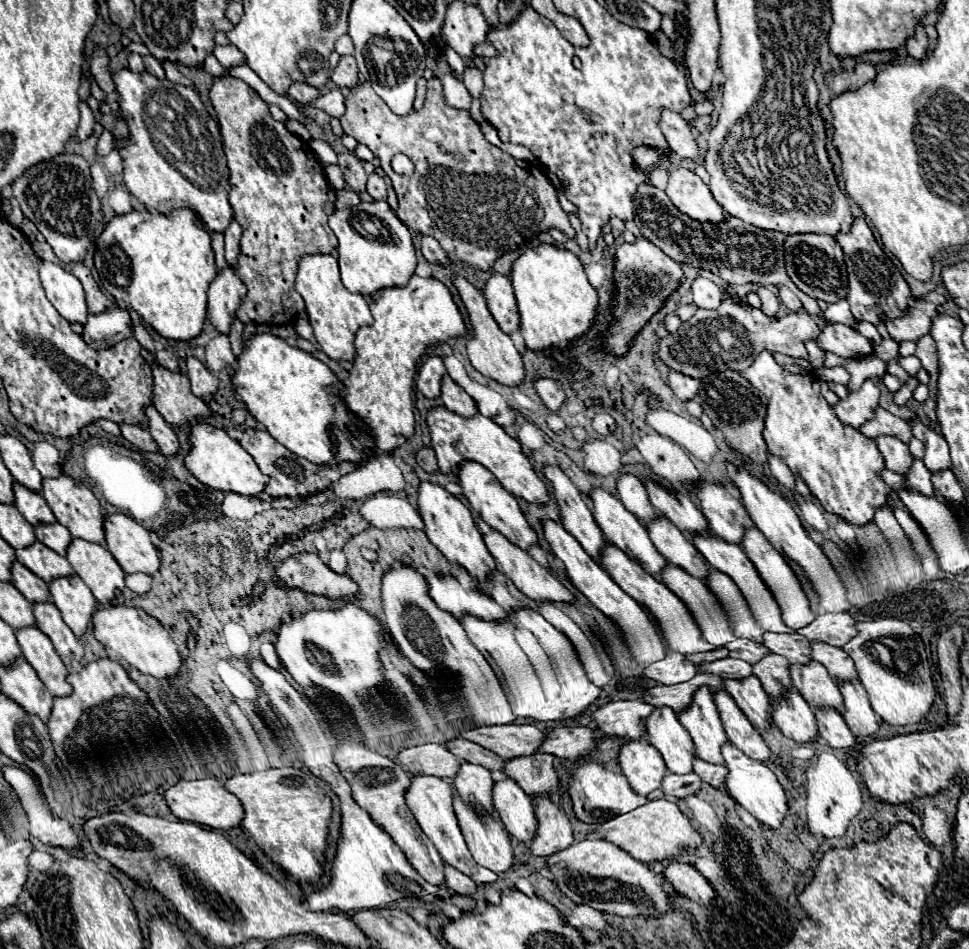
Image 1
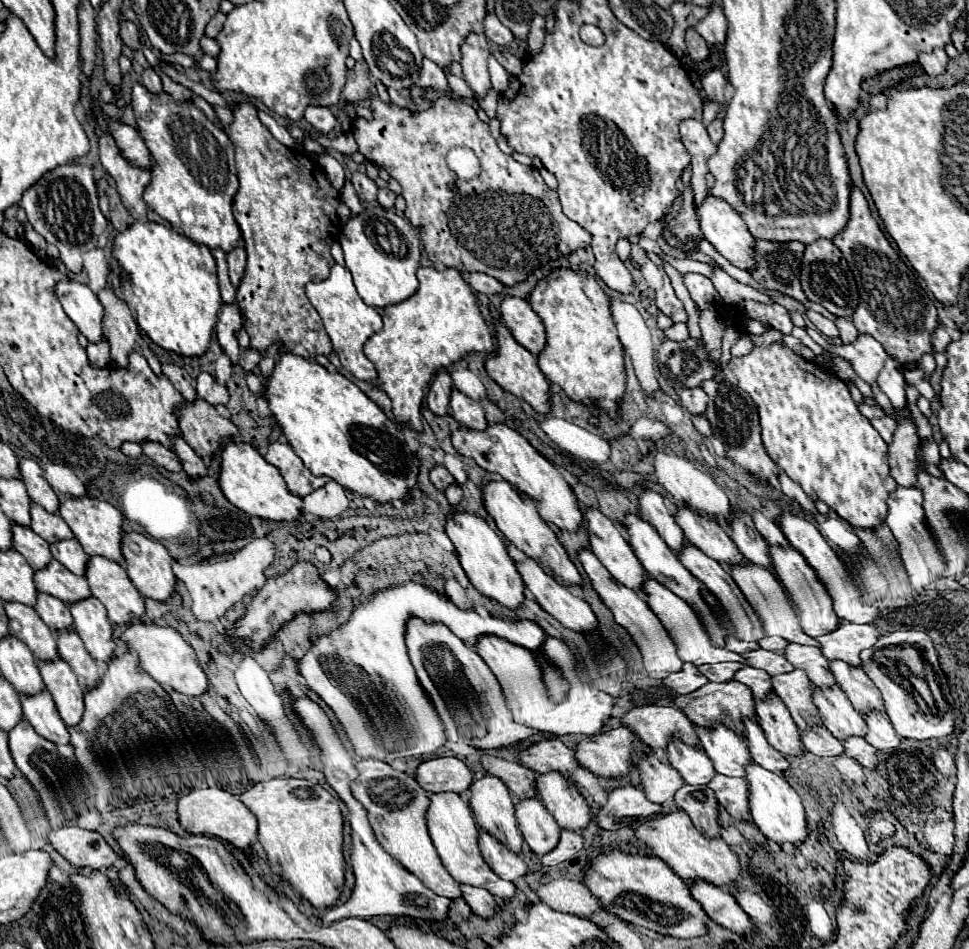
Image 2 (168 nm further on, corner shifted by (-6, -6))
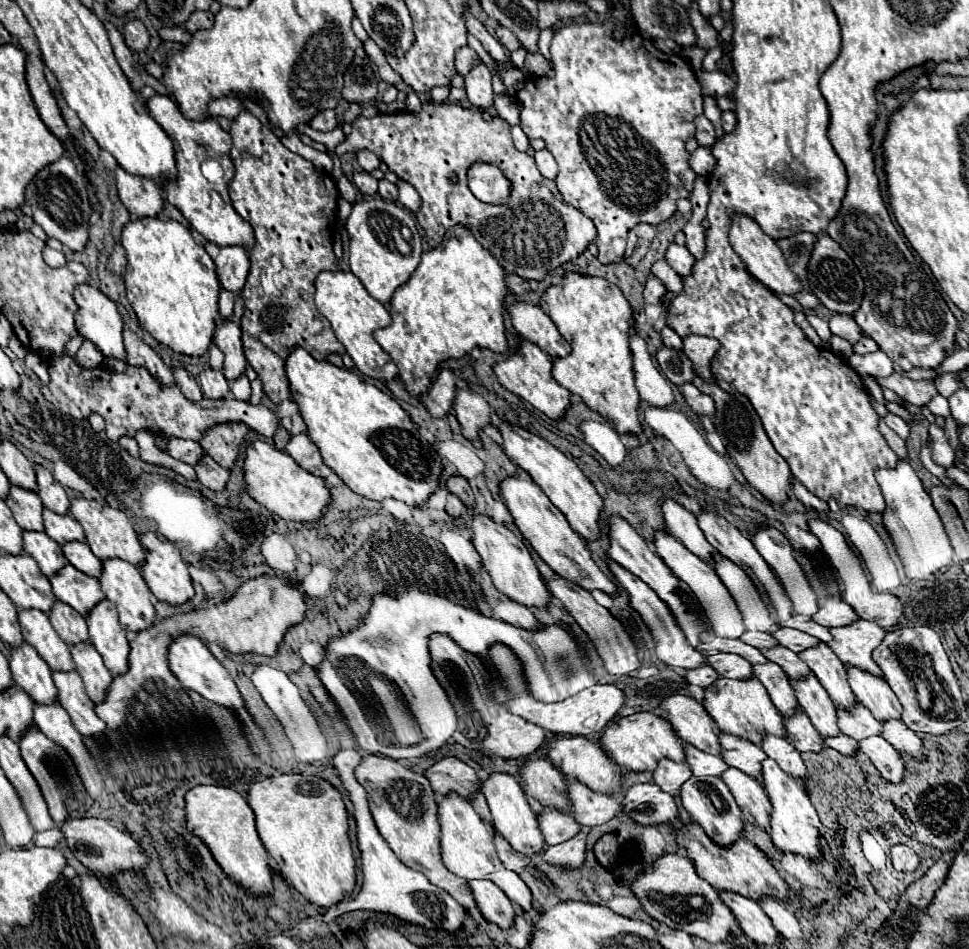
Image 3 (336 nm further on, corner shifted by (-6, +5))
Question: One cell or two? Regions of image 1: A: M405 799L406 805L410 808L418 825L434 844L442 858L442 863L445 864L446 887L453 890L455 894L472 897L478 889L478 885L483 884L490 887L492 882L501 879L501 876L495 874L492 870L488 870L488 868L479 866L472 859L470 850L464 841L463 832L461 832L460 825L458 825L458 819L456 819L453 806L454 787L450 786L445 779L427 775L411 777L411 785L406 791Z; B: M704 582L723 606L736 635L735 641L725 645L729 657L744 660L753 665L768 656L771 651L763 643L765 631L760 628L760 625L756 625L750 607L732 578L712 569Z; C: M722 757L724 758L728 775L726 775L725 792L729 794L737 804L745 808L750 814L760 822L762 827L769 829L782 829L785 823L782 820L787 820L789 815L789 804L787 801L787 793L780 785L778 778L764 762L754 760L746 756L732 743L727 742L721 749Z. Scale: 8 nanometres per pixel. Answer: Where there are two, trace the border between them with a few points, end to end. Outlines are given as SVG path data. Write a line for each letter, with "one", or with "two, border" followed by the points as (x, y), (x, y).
A: two, border (445, 865), (451, 865), (465, 873), (477, 885)
B: two, border (736, 637), (746, 637), (762, 643)
C: one

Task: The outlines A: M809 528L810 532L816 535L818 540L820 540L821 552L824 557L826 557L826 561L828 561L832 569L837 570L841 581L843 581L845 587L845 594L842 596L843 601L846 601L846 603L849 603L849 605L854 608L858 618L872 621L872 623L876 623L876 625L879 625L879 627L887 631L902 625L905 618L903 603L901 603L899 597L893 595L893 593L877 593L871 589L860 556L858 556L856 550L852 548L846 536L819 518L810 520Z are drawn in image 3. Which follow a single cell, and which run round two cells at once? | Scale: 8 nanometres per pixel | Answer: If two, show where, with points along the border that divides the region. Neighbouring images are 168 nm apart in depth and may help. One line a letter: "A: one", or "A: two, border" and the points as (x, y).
A: one

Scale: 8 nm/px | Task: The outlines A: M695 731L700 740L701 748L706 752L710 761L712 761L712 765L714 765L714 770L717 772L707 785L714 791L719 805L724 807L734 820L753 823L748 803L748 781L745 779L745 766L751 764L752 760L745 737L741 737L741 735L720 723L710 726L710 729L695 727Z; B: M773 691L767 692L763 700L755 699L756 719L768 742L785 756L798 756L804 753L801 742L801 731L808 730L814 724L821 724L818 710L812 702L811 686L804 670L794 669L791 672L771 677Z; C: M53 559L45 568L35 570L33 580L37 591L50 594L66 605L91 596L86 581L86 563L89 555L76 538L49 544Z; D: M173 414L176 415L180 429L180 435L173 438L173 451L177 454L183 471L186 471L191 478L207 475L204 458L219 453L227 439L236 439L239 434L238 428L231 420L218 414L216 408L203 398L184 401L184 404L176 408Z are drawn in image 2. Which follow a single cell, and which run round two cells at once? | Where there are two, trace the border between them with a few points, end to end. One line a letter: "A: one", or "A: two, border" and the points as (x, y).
A: two, border (717, 773), (731, 776), (744, 777)
B: two, border (772, 691), (779, 697), (793, 722), (801, 730)
C: two, border (53, 559), (57, 559), (73, 573), (84, 576)
D: two, border (180, 434), (191, 447), (203, 458)

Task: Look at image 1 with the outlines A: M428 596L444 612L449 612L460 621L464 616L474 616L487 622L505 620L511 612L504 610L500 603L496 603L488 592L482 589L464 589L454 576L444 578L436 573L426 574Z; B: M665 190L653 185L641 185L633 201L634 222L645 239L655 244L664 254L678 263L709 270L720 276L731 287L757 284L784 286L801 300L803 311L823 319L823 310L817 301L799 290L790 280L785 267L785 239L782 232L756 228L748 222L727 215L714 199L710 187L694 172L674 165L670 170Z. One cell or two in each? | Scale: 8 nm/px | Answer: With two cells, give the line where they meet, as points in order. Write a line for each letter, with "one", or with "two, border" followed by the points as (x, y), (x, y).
A: one
B: two, border (665, 190), (667, 197), (684, 214), (694, 219), (720, 223), (727, 215)

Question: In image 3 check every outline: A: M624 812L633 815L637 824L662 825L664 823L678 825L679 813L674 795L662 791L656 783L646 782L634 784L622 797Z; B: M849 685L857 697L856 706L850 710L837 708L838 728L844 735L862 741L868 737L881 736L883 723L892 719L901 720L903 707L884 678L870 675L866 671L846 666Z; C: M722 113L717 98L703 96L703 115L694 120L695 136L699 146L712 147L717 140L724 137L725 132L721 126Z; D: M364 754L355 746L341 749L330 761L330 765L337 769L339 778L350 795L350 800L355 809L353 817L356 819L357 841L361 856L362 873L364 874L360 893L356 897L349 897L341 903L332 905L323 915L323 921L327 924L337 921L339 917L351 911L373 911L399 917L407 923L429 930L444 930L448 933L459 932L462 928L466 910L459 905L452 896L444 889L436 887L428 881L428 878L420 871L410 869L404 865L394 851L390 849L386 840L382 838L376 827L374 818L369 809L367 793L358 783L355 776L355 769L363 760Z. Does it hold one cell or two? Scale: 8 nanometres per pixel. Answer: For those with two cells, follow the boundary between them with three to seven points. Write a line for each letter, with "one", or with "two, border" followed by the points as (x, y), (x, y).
A: one
B: two, border (857, 702), (860, 702), (882, 723)
C: two, border (703, 115), (714, 126), (716, 140)
D: one

